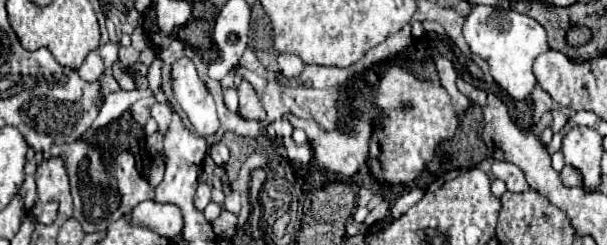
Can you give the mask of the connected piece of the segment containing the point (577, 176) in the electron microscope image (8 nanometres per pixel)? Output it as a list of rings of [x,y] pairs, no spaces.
[[[565,166],[561,170],[561,180],[565,186],[581,186],[583,184],[583,178],[581,178],[581,172],[571,168],[571,166]]]

